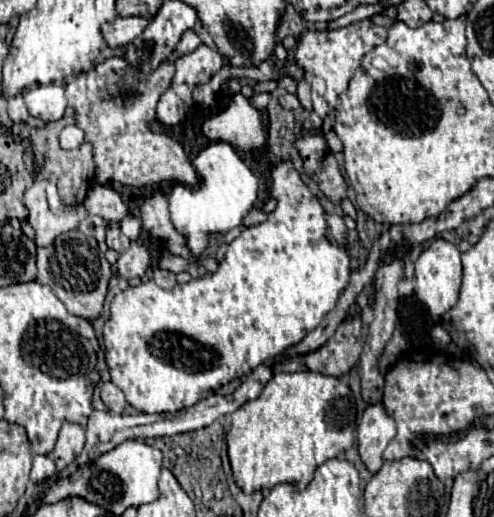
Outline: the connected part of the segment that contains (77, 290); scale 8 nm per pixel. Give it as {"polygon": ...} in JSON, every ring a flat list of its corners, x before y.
{"polygon":[[80,230,60,234,50,246,38,248,36,264,38,264,38,282,48,284,72,314,82,316,86,320,102,316,108,282,112,278,112,268,104,252,98,248,96,238,86,236]]}

